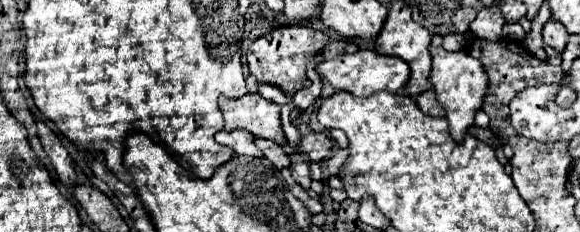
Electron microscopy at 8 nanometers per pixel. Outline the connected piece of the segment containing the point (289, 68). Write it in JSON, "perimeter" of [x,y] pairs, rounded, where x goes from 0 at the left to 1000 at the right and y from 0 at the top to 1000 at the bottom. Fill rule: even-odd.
{"perimeter":[[[493,108],[493,116],[479,116],[462,134],[459,151],[445,159],[428,228],[424,228],[424,272],[431,289],[431,315],[445,341],[445,349],[459,349],[459,358],[472,358],[479,366],[497,418],[503,418],[514,384],[534,375],[534,341],[528,332],[528,289],[531,272],[552,237],[552,220],[566,194],[566,151],[555,134],[545,134],[538,116],[524,116],[524,108]]]}

